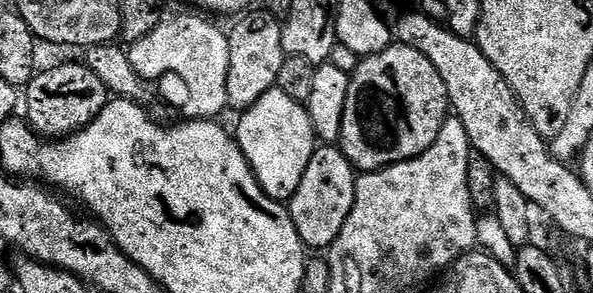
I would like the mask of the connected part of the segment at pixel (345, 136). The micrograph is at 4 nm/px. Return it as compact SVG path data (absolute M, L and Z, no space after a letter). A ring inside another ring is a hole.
M392 43L384 51L363 58L351 74L340 148L359 174L375 173L424 155L436 143L450 112L440 71L420 51Z

